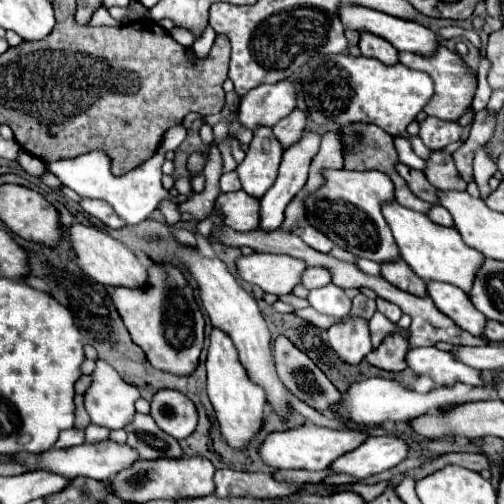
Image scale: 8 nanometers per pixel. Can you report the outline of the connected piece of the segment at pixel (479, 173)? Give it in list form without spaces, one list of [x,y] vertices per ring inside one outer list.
[[[478,149],[478,151],[476,151],[476,157],[474,157],[474,177],[476,177],[476,185],[480,187],[482,199],[492,193],[490,187],[488,187],[488,181],[490,181],[490,177],[492,177],[494,173],[496,173],[496,167],[488,161],[486,153],[484,153],[482,149]]]

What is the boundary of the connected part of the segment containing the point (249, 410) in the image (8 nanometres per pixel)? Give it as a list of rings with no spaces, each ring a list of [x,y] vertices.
[[[218,329],[212,331],[206,369],[208,369],[208,397],[214,405],[222,439],[232,449],[242,451],[260,433],[264,425],[266,395],[262,387],[258,387],[256,383],[250,383],[246,369],[238,363],[238,353],[234,351],[234,345],[230,343],[230,337],[224,331],[218,331]]]

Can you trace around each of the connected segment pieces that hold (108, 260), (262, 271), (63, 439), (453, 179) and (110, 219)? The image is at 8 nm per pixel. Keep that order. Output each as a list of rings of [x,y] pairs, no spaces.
[[[74,221],[68,229],[68,241],[70,247],[76,253],[76,265],[80,271],[84,271],[88,277],[92,277],[94,281],[102,283],[102,285],[110,285],[110,287],[144,287],[146,285],[146,267],[138,261],[138,257],[120,241],[112,239],[108,233],[98,231],[96,227],[84,225],[80,221]]]
[[[252,253],[242,255],[236,261],[236,269],[246,283],[258,285],[264,293],[286,295],[298,285],[306,265],[290,255]]]
[[[66,429],[62,431],[62,435],[58,437],[58,443],[56,447],[58,449],[68,449],[68,447],[74,447],[74,445],[82,445],[84,443],[84,429]]]
[[[432,151],[426,167],[424,167],[424,175],[426,179],[442,191],[464,191],[466,189],[466,181],[458,175],[452,155],[448,151]]]
[[[82,199],[82,209],[86,211],[86,213],[90,213],[92,217],[96,217],[96,219],[100,219],[102,223],[106,223],[106,225],[110,225],[110,227],[114,227],[114,229],[120,229],[120,227],[124,227],[126,223],[116,215],[116,211],[106,203],[106,201],[92,201],[92,199]]]

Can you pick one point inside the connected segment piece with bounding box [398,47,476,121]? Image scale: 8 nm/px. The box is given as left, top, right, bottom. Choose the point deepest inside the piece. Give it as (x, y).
(453, 86)

